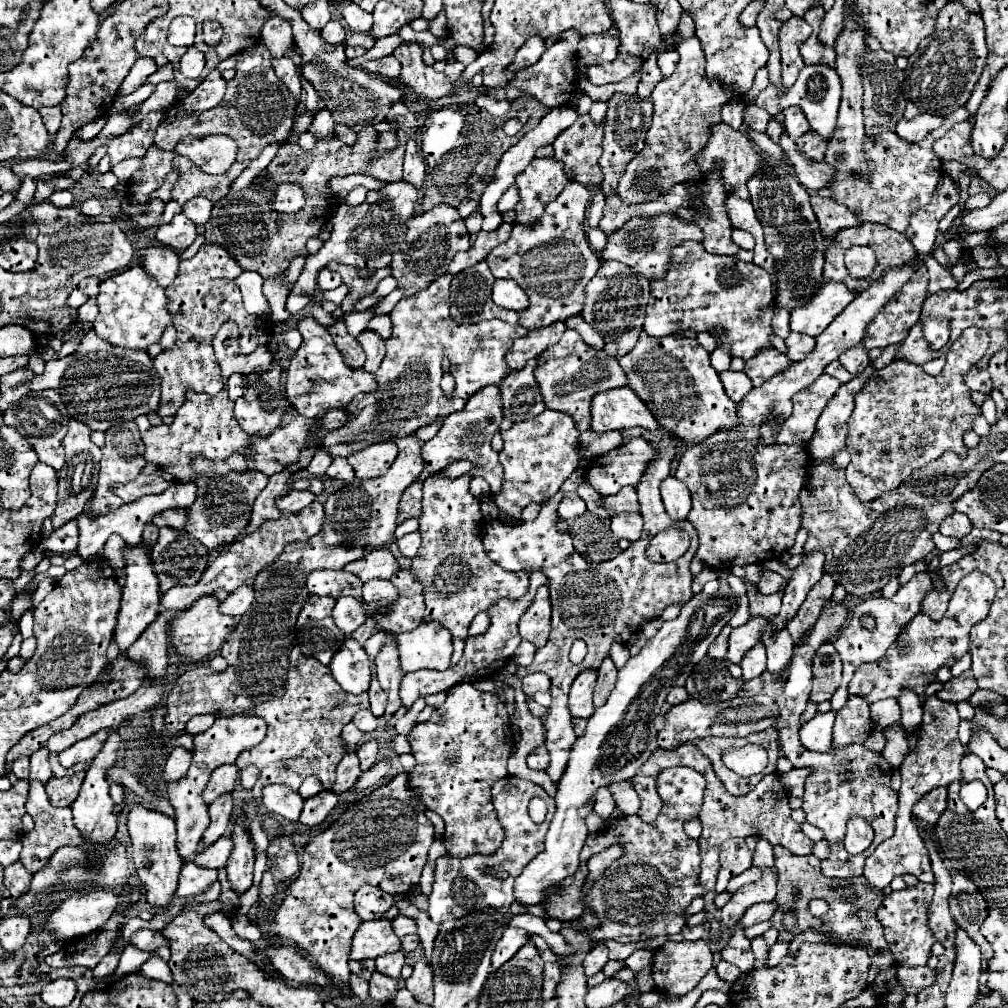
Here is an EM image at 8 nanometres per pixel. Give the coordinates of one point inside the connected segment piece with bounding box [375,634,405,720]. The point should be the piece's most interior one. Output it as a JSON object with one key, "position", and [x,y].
{"position":[387,666]}

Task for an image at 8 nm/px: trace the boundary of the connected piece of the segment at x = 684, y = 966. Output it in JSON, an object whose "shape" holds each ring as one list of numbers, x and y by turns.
{"shape":[[705,940,665,942,653,954,655,990,665,994,665,996,683,996,683,994,691,992,711,968,713,968,713,952]]}

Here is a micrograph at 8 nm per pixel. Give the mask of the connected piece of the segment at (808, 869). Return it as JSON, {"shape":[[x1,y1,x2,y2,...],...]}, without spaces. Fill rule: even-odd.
{"shape":[[775,846,773,848,773,856,775,856,775,866,779,870,779,880,777,880,777,896,775,902,779,902,779,910,787,910,787,912,795,912,797,922,793,926,793,930,785,930,783,924,779,926,779,940,791,940,791,936,805,932,807,928,813,928,817,932,823,932,831,938,833,944,851,944,849,940,861,940,861,942,869,942,871,946,867,948,873,964,869,974,879,976,883,972,883,978,887,978,887,982,869,982,867,990,875,992,879,998,891,994,891,992,901,992,905,996,905,992,901,990,901,984,897,982,895,974,897,974,897,962,891,954,891,950,887,948,887,942,883,938,883,930,881,924,875,918,875,910,879,908,881,900,883,900,883,890,877,890,873,886,869,886,865,882,863,876,859,878,851,878,851,880,839,880,839,878,827,878,821,874,821,860,815,856,795,856,789,850],[793,888,799,888,799,896,793,898],[813,898,823,898,829,904,827,914,815,918,809,910,807,904]]}

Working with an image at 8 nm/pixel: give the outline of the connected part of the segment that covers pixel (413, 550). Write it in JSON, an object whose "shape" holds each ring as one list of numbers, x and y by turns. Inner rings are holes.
{"shape":[[417,530,417,532,411,532,411,534,401,536,401,538,397,540,397,544,399,544,399,550,401,550,401,554,403,554,403,556,413,558,413,556,417,554,419,546,421,546,421,534,419,534,419,530]]}

